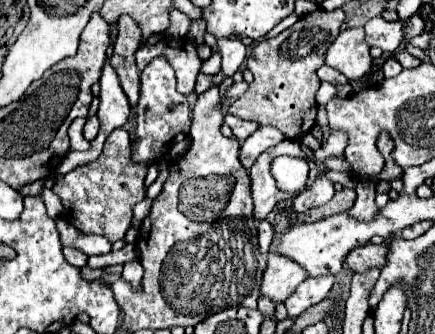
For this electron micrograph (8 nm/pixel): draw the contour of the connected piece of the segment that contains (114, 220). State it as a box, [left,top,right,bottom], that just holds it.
[53,128,147,242]

